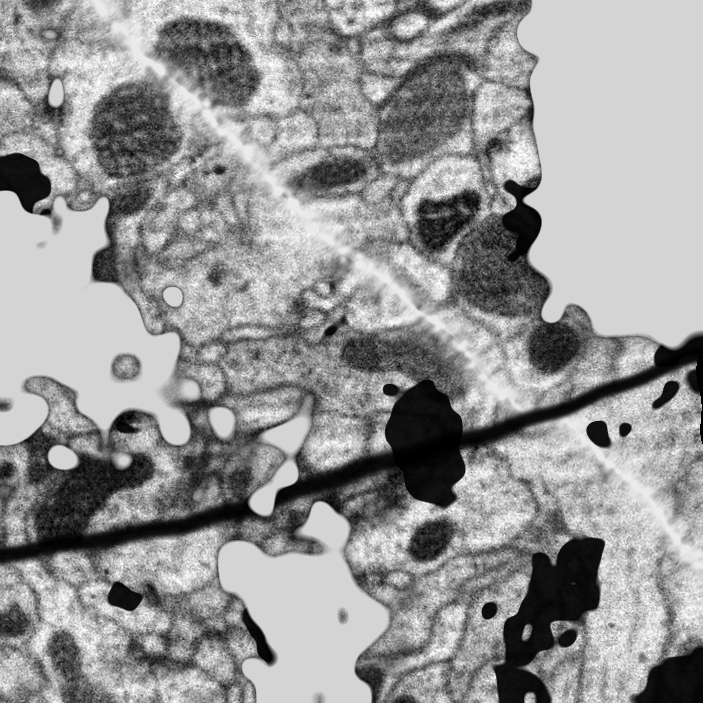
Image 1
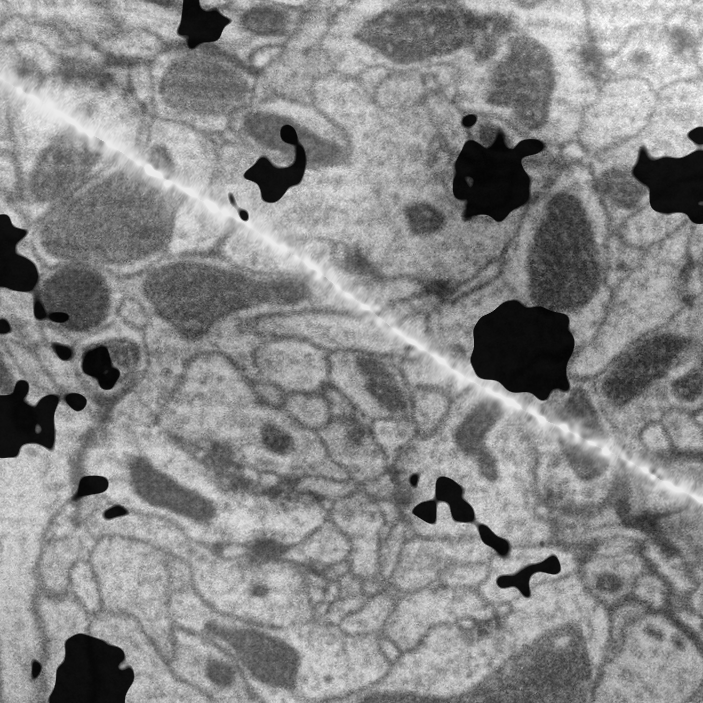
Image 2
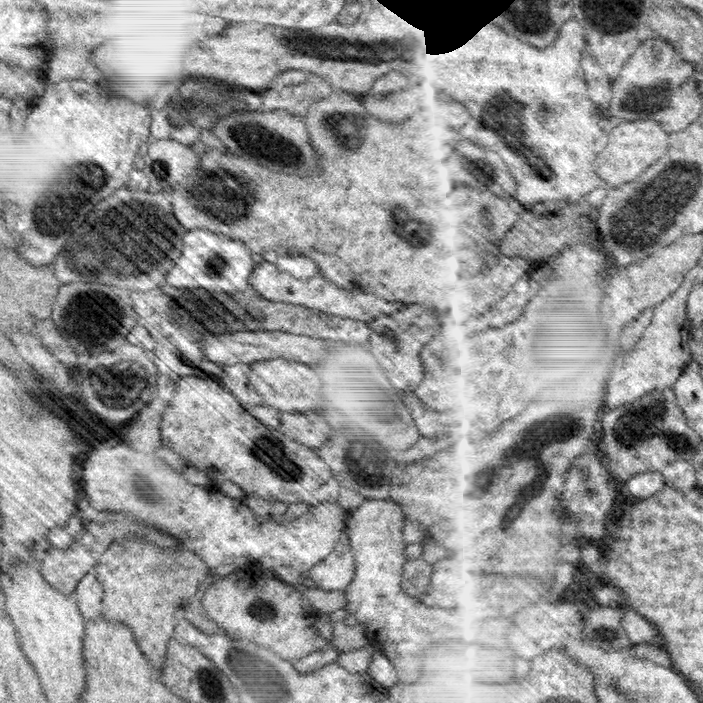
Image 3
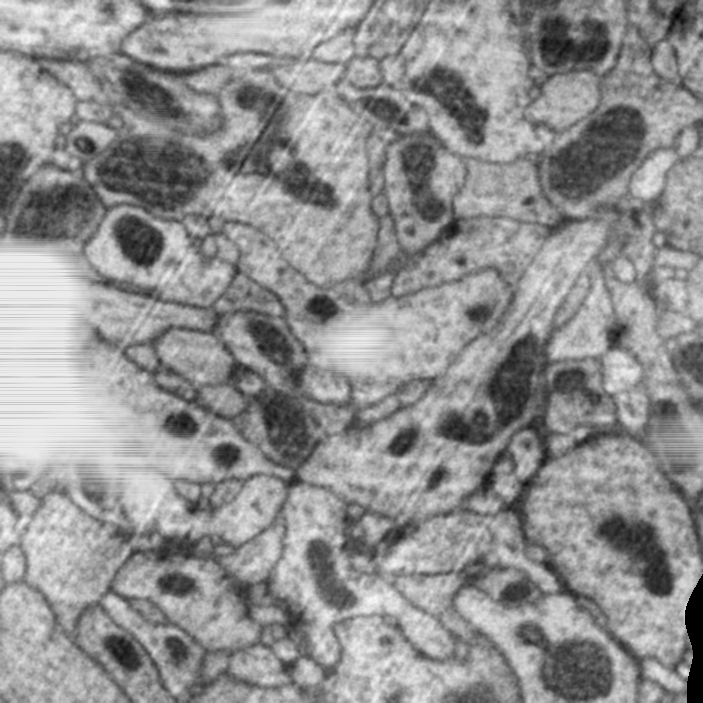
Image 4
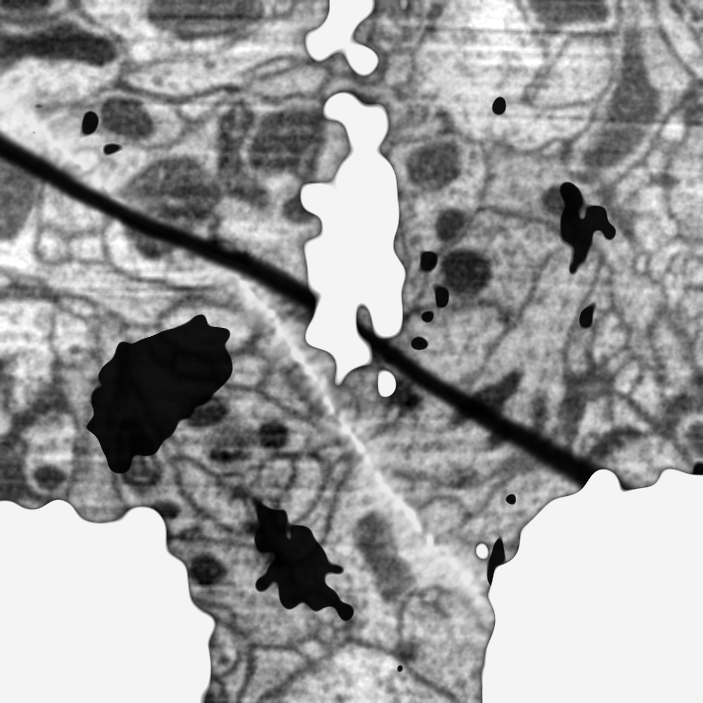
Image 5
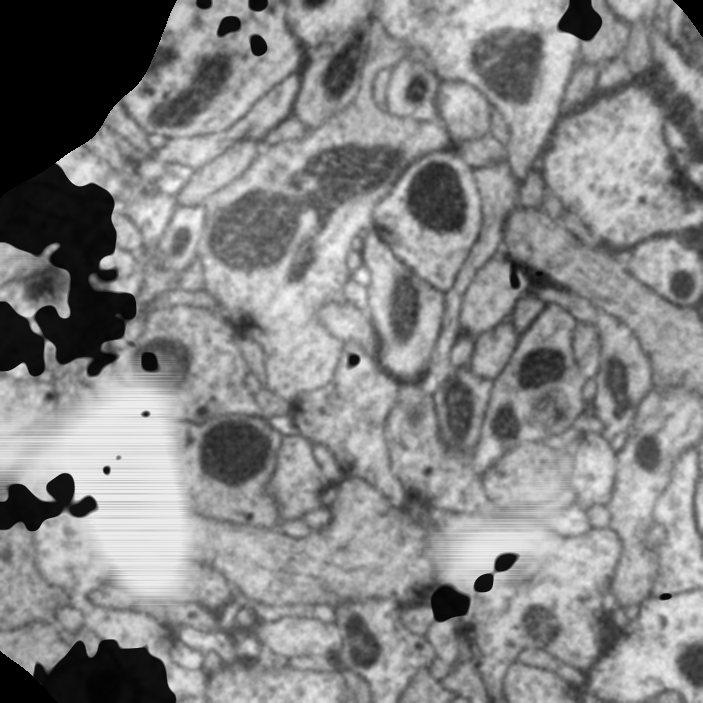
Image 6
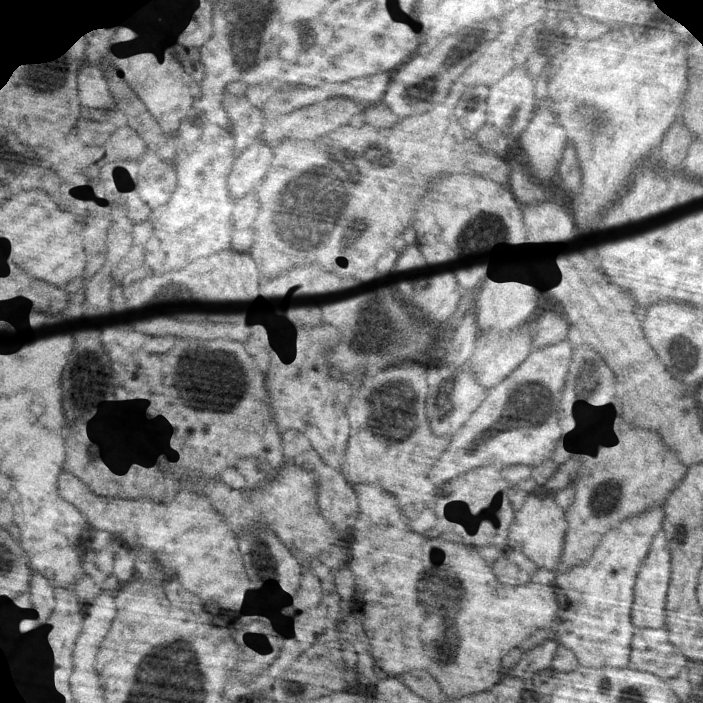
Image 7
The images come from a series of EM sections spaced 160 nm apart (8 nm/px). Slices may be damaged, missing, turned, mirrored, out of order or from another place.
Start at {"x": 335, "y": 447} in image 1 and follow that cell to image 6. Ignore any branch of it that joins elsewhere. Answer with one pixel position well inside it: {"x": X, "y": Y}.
{"x": 496, "y": 288}

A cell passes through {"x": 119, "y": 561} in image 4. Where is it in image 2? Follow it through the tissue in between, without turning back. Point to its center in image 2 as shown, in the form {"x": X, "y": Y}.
{"x": 131, "y": 577}

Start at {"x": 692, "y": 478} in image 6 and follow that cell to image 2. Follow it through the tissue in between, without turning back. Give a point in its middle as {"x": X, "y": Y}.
{"x": 506, "y": 698}

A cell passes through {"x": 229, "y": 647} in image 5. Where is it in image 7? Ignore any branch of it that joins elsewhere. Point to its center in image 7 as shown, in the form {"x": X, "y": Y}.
{"x": 648, "y": 611}

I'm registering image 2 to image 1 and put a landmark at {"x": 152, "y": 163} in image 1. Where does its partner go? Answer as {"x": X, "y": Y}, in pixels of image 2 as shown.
{"x": 496, "y": 117}

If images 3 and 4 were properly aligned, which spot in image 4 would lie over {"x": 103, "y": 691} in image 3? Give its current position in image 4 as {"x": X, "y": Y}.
{"x": 31, "y": 671}

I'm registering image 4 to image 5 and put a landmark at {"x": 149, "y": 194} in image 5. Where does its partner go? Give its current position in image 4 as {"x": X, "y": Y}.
{"x": 143, "y": 157}

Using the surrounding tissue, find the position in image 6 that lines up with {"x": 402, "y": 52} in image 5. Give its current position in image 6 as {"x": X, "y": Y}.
{"x": 109, "y": 263}

